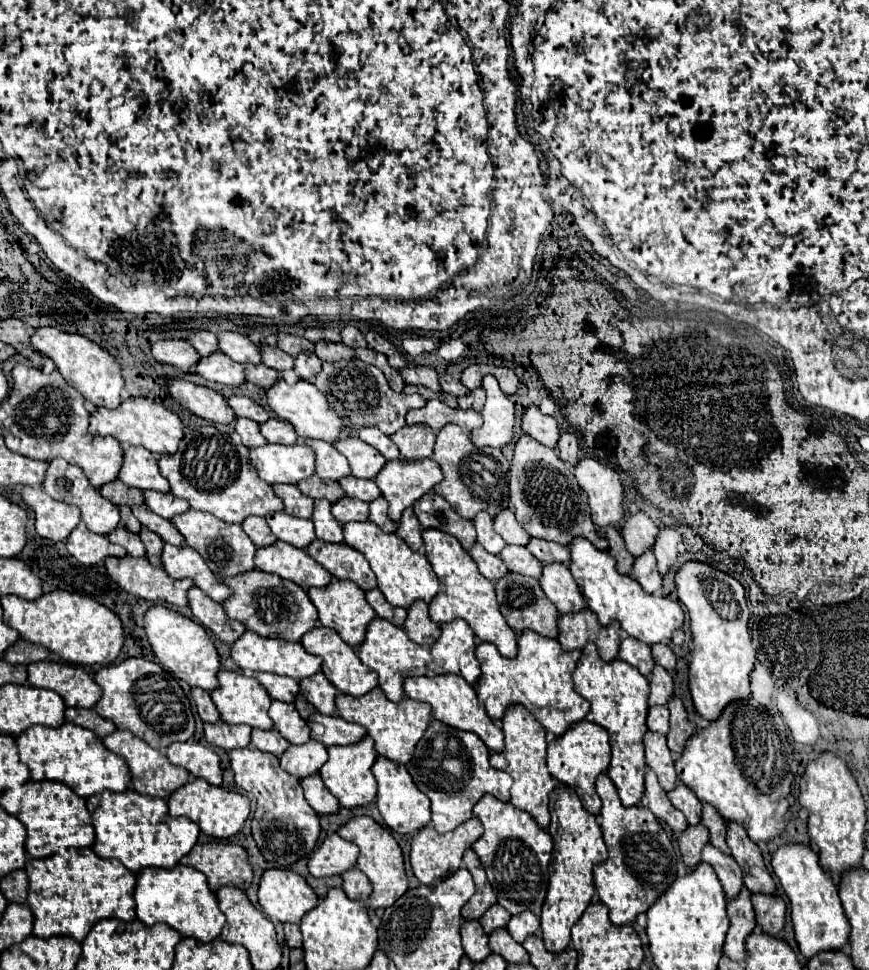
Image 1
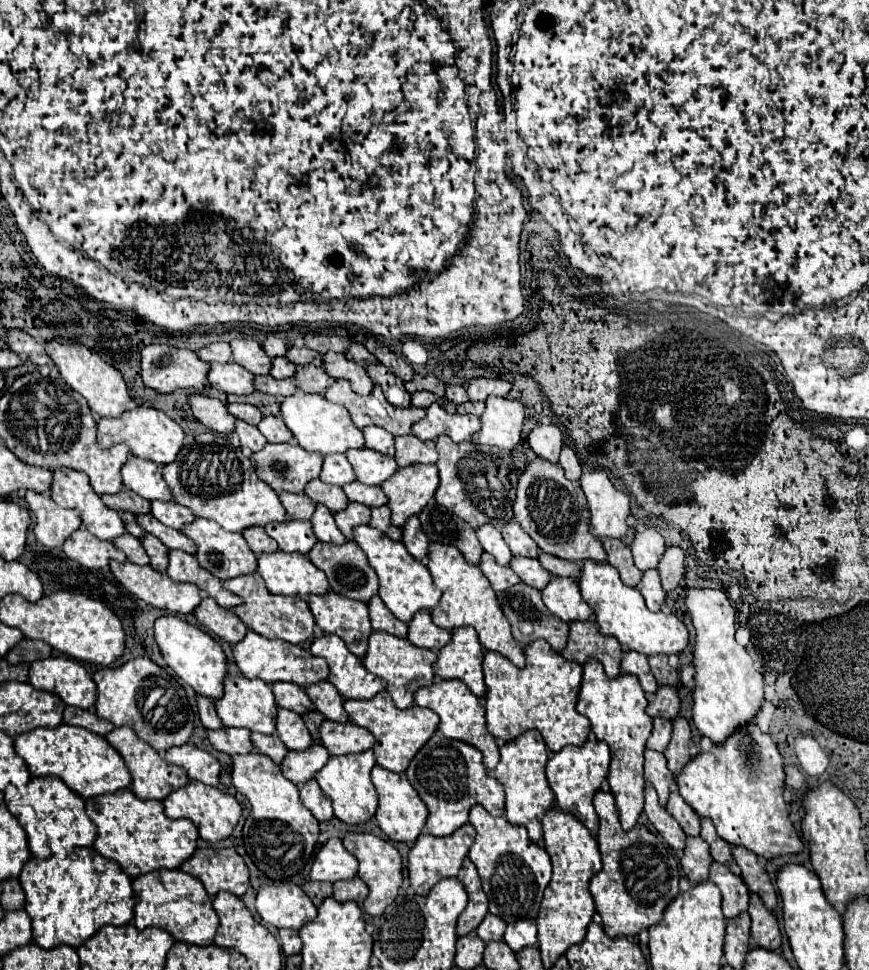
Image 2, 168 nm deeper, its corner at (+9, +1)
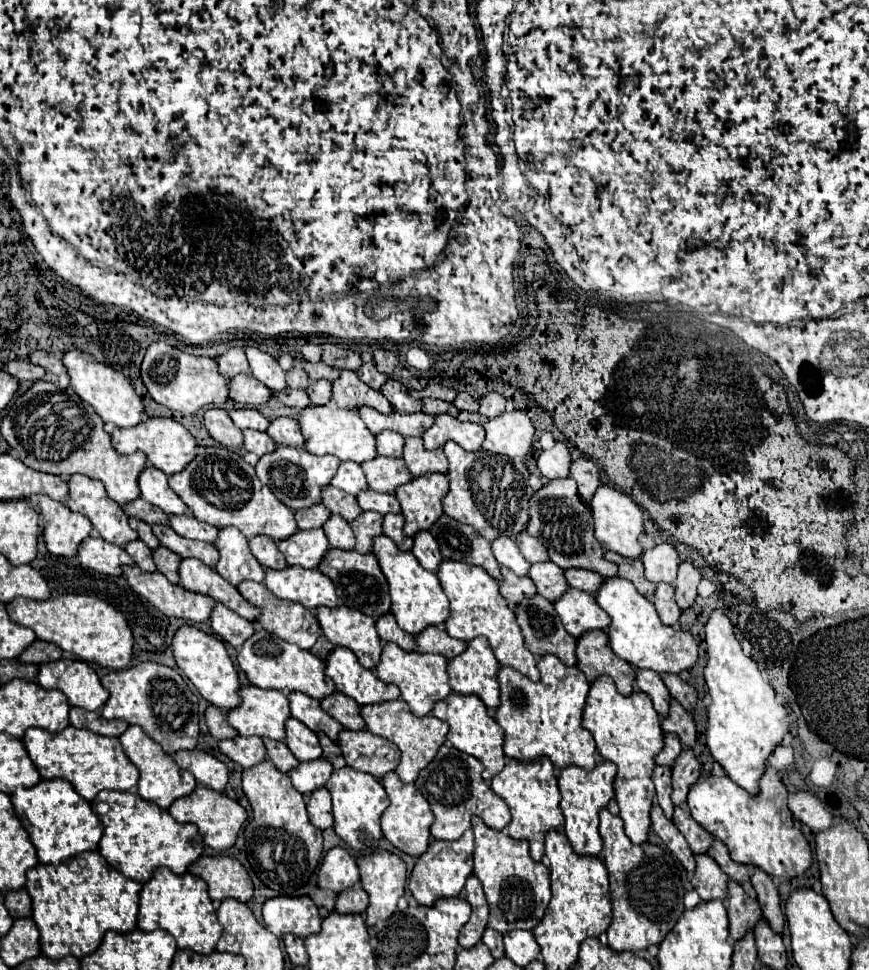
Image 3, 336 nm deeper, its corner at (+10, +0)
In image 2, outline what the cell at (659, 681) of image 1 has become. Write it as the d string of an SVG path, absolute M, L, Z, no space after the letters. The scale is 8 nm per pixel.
M660 685L654 695L650 695L650 703L646 707L646 713L650 717L664 717L664 719L674 719L680 709L680 699L674 687L670 685Z

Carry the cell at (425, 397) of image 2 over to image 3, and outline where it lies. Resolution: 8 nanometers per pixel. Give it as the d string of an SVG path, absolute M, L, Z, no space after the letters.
M427 398L427 400L423 400L423 402L425 402L425 404L423 404L423 412L431 414L431 416L435 416L435 414L451 414L451 416L457 416L457 414L459 414L459 410L457 410L453 404L445 402L445 400Z

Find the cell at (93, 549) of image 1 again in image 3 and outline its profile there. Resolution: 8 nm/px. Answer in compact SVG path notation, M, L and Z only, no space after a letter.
M93 536L81 542L77 558L85 568L91 568L107 576L121 576L121 566L135 564L135 560L121 546L107 544L105 540L93 538Z

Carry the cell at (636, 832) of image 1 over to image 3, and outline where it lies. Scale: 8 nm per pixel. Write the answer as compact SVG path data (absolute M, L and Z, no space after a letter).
M601 810L599 814L601 818L601 838L603 838L603 862L605 868L609 872L609 890L611 890L611 898L613 898L613 922L607 930L609 936L609 946L615 952L639 952L645 950L651 944L661 944L665 940L665 936L673 930L673 926L677 924L677 920L683 916L685 906L683 906L683 884L681 884L681 876L679 876L679 866L675 862L673 856L667 856L665 850L661 850L659 846L653 844L641 844L635 846L627 834L623 832L623 820L619 816L609 814L607 810Z

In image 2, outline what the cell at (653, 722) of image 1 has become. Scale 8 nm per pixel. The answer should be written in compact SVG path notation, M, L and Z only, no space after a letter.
M654 717L652 733L648 737L648 747L654 751L664 751L668 741L670 741L670 721L666 721L662 717Z

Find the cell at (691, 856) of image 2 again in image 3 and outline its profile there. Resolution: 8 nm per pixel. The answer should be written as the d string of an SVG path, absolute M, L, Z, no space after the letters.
M695 856L697 860L697 870L693 874L693 888L695 892L701 896L703 902L709 900L727 900L727 884L729 884L729 876L725 876L721 872L721 868L717 868L717 862L713 858L705 856Z

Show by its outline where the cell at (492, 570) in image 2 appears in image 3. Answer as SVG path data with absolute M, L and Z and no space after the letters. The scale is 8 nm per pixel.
M501 568L503 572L503 582L499 584L499 590L503 594L503 598L515 606L515 604L521 604L523 598L531 598L537 594L537 588L533 586L533 580L527 578L527 576L517 576L515 572L511 572L509 568Z

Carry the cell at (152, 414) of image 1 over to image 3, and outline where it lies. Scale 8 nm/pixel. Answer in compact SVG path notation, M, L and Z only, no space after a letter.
M149 418L147 422L137 424L137 428L125 428L125 430L117 428L111 434L111 442L113 442L113 448L119 454L145 452L149 462L155 468L163 470L167 476L183 472L189 466L189 462L197 456L197 442L191 436L191 432L187 428L183 428L179 422L171 420L171 418Z

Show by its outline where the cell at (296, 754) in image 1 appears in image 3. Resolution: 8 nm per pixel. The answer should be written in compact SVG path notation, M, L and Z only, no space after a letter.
M321 758L321 760L313 760L313 762L301 762L297 768L293 768L293 772L289 772L293 786L303 794L311 794L319 788L325 786L325 782L329 780L333 772L333 766Z

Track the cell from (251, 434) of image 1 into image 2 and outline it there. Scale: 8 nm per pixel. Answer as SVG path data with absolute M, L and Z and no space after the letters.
M236 421L236 429L234 431L238 433L242 447L250 447L252 451L258 451L258 449L262 449L266 445L264 435L254 425L248 425L246 421Z

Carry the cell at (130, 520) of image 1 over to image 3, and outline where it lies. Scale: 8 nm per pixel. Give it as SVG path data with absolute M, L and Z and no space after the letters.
M129 518L129 526L139 534L139 538L141 538L151 550L159 548L159 540L155 538L155 534L153 534L153 530L151 530L149 524L145 524L143 520L137 520L137 518Z

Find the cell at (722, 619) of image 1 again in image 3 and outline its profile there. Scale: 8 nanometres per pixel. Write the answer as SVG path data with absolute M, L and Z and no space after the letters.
M721 610L711 612L705 624L705 634L709 656L705 682L711 696L711 706L707 708L707 746L715 762L723 766L725 774L755 796L759 794L759 780L765 774L769 756L791 730L791 718L787 708L777 702L773 686L763 678L757 664L743 654L733 634L733 626Z

